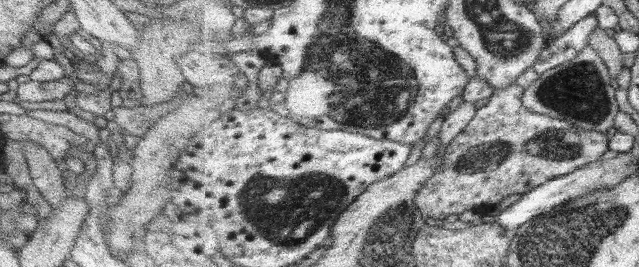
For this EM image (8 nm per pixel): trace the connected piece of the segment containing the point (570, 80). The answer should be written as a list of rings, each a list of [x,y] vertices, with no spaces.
[[[587,45],[573,61],[542,73],[537,81],[524,90],[522,100],[533,113],[561,119],[589,131],[609,131],[615,127],[615,119],[619,114],[616,88],[605,61],[593,47]]]

